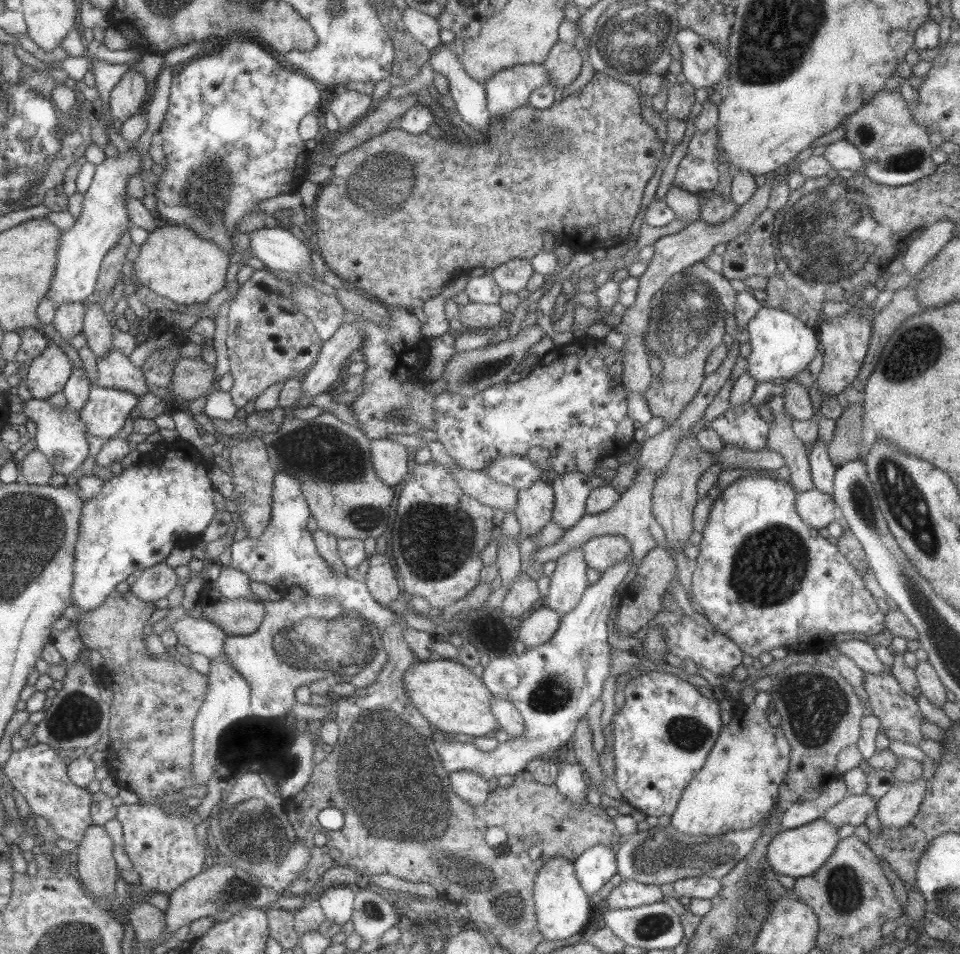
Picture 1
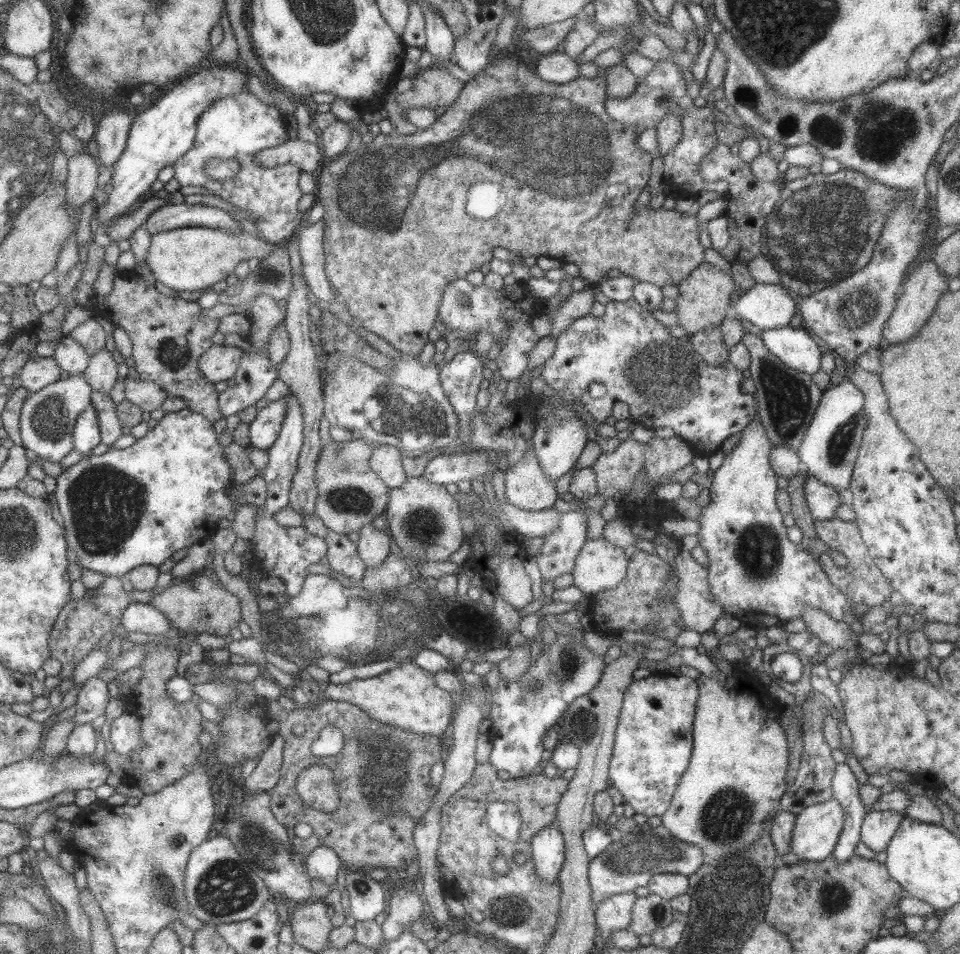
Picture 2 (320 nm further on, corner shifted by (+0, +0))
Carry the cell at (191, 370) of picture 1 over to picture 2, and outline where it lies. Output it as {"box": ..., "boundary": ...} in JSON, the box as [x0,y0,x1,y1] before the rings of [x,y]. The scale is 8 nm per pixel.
{"box":[198,343,240,384],"boundary":[[[212,343],[198,358],[198,367],[203,378],[215,384],[232,378],[240,362],[239,348]]]}

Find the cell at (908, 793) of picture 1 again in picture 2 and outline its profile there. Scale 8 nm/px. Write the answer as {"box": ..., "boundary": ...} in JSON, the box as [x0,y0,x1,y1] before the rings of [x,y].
{"box":[859,810,905,852],"boundary":[[[892,810],[869,811],[862,820],[859,842],[873,852],[883,852],[905,814]]]}

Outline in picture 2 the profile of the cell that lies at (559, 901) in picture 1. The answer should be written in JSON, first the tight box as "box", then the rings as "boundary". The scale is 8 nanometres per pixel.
{"box":[530,822,564,882],"boundary":[[[555,822],[544,826],[530,838],[535,874],[547,882],[558,882],[557,875],[564,861],[564,840]]]}

